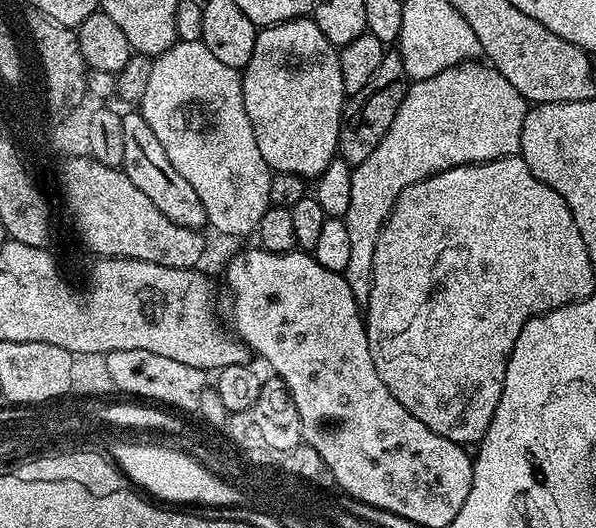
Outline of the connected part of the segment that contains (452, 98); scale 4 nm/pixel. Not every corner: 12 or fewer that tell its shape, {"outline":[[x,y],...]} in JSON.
{"outline":[[489,64],[415,81],[352,169],[345,279],[370,298],[412,183],[521,154],[528,103]]}

